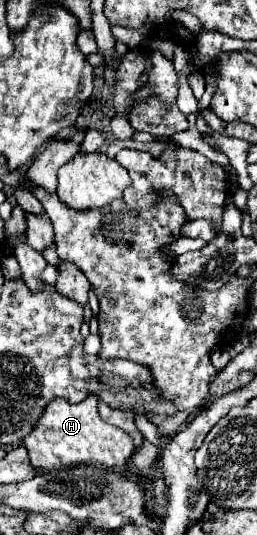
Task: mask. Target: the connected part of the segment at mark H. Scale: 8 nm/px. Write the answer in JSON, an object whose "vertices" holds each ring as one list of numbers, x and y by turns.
{"vertices":[[88,395,82,403,68,403,66,399,54,399,42,419,36,423,34,431,24,439,24,445,30,455,30,463,42,471,52,469,68,469,78,465,102,465,110,469,126,471,132,453,134,443,132,439,120,429,110,423,104,423,98,415,98,397]]}

